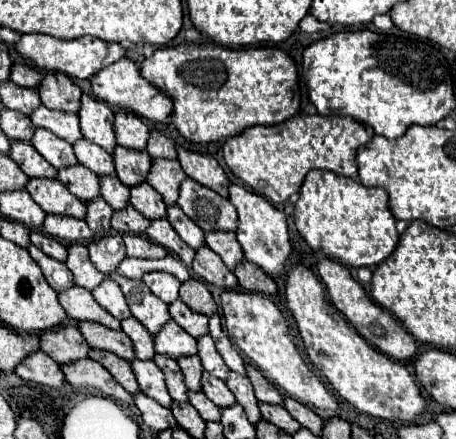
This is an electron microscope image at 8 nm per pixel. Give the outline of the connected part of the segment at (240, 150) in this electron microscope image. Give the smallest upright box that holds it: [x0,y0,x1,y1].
[223,114,373,204]

